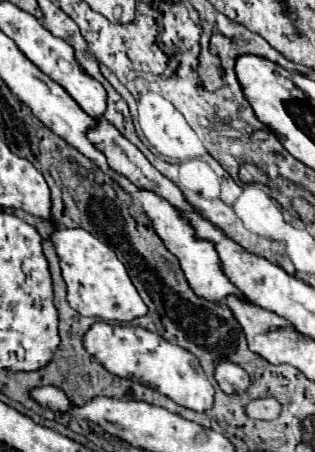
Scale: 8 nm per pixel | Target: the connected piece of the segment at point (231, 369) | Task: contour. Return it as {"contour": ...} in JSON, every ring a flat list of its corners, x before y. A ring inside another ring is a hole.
{"contour":[[219,363,219,367,215,367,215,379,227,395,235,395,237,391,247,391,251,385,247,371,243,371,235,363]]}

